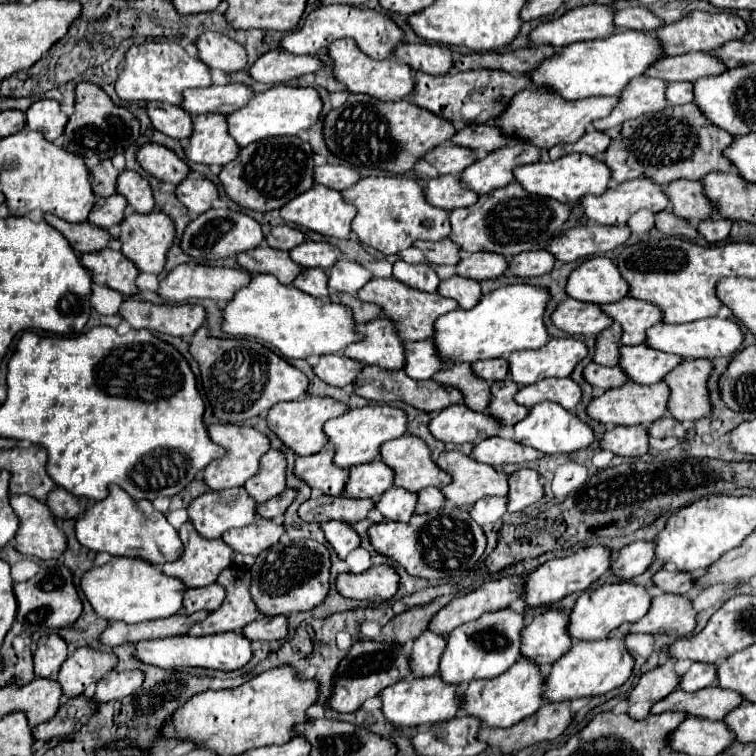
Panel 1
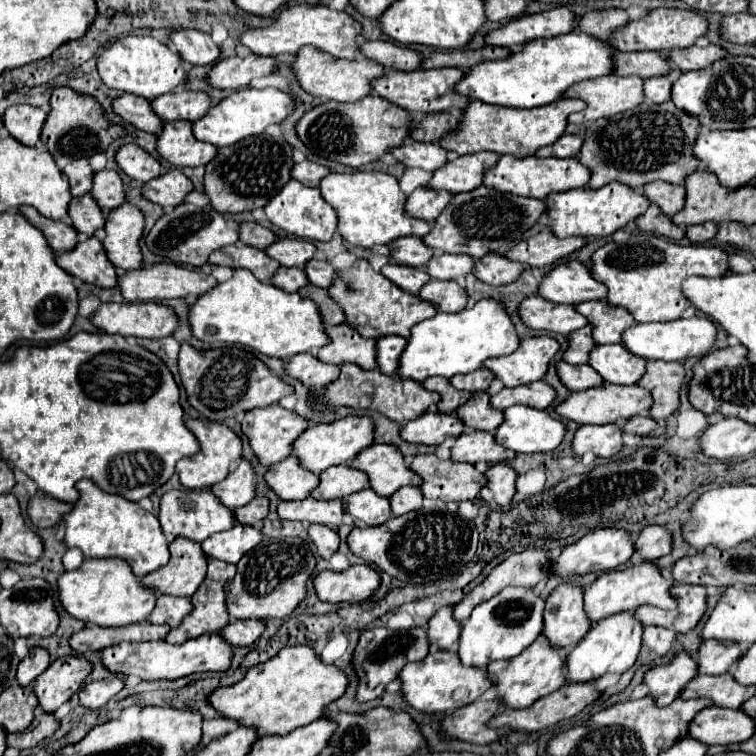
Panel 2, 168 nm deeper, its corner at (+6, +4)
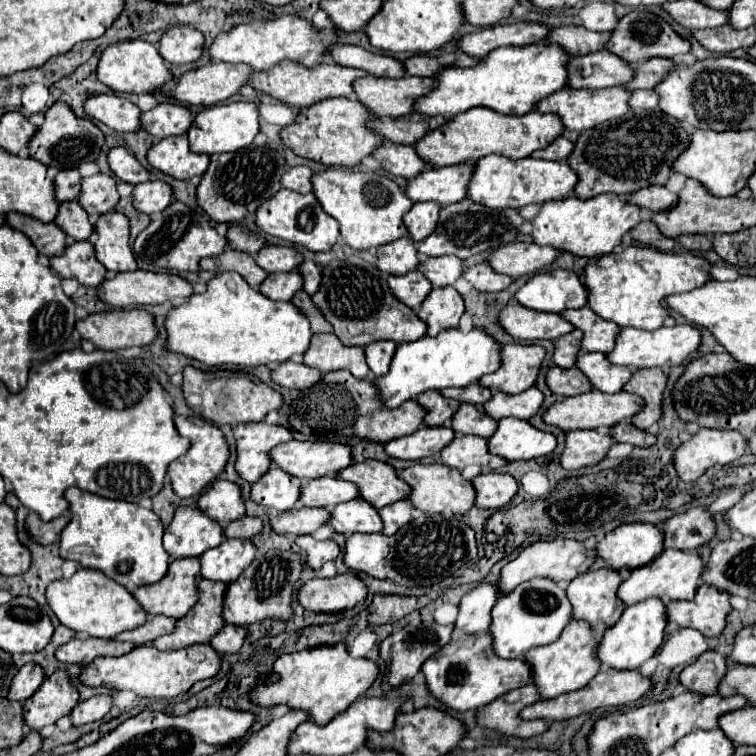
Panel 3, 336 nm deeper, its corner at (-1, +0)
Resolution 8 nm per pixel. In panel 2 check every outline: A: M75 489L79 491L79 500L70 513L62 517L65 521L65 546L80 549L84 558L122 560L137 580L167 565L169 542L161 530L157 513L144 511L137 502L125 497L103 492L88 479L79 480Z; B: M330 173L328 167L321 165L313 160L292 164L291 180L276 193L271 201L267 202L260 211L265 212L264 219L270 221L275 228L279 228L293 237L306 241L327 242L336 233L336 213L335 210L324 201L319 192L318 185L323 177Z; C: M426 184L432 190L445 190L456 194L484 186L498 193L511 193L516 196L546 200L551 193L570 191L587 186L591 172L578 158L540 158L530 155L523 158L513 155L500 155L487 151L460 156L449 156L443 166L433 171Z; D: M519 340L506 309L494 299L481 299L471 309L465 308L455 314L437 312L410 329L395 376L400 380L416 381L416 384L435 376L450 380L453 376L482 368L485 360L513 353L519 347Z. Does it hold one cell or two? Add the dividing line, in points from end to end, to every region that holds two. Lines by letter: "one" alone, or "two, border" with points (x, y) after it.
A: one
B: two, border (292, 179), (306, 186), (317, 188)
C: two, border (498, 156), (495, 163), (482, 175), (482, 185)
D: one

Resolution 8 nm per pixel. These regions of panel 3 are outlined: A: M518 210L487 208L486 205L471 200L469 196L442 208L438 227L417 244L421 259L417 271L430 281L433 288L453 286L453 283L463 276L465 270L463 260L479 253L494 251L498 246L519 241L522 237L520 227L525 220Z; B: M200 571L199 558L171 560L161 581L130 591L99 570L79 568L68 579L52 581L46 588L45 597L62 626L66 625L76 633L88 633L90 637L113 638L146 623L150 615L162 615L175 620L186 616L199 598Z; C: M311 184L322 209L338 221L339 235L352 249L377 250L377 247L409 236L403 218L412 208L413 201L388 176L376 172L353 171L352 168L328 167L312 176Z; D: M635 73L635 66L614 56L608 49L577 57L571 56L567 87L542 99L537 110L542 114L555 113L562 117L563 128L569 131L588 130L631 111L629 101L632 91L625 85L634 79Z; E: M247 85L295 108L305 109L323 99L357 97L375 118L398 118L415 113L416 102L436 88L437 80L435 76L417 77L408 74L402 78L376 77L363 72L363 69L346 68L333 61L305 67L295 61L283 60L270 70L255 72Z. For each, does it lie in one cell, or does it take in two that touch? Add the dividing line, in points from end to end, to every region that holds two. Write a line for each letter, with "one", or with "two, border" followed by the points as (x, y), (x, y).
A: two, border (421, 259), (431, 256), (455, 255), (462, 260)
B: two, border (130, 592), (138, 603), (149, 615)
C: one
D: two, border (567, 86), (592, 89), (614, 85), (624, 86)
E: two, border (368, 74), (359, 77), (353, 83), (352, 88), (356, 96)

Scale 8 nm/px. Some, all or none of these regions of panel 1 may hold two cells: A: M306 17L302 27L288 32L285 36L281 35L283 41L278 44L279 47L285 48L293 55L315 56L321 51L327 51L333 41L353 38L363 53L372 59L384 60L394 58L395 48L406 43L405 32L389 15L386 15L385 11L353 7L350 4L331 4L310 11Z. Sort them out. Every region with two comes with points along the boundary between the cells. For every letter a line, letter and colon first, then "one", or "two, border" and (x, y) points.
A: one

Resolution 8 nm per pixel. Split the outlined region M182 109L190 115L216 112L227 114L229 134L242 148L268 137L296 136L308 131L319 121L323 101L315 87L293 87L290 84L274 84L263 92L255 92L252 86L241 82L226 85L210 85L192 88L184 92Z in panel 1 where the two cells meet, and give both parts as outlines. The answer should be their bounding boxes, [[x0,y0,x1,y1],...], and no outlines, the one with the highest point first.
[[180,82,256,115],[227,84,323,148]]

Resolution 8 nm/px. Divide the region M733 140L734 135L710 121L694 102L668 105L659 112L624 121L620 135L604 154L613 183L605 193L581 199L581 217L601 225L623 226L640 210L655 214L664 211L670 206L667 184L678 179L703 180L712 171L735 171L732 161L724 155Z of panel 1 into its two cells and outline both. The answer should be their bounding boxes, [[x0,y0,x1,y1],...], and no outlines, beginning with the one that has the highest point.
[[604,102,735,186],[581,176,670,226]]

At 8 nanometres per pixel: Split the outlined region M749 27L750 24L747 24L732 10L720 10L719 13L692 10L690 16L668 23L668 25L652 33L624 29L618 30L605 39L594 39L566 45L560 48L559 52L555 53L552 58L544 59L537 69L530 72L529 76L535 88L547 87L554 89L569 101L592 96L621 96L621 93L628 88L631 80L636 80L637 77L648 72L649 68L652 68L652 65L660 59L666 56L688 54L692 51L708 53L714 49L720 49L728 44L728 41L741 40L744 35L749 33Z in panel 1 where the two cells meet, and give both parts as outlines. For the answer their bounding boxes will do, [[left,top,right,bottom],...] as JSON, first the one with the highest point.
[[654,10,750,56],[529,29,664,101]]

